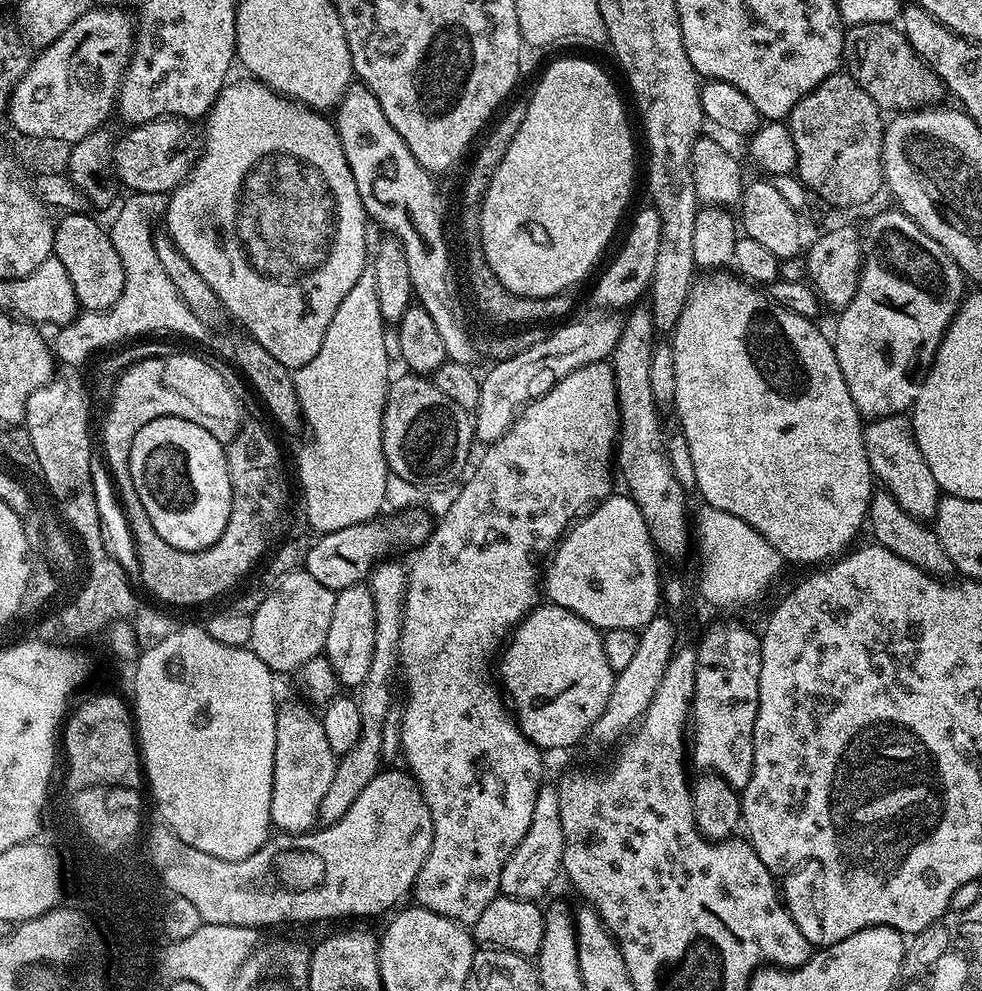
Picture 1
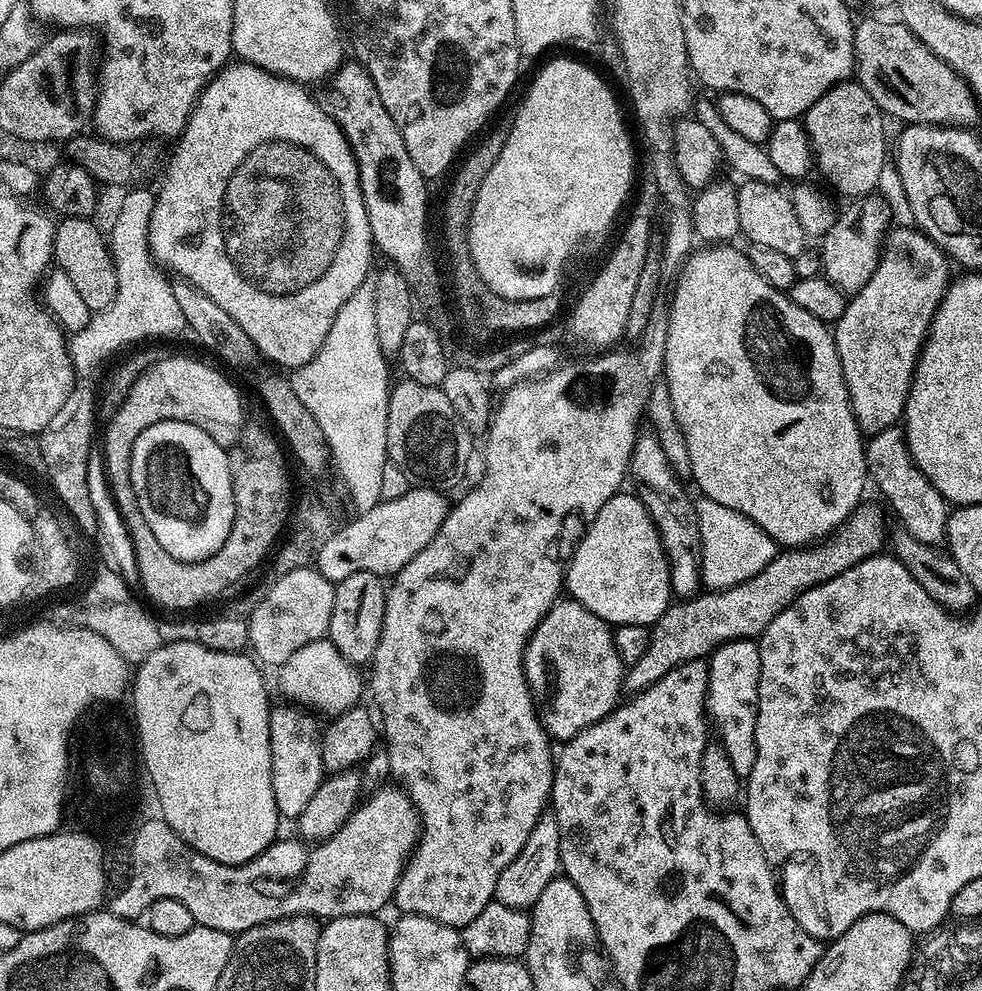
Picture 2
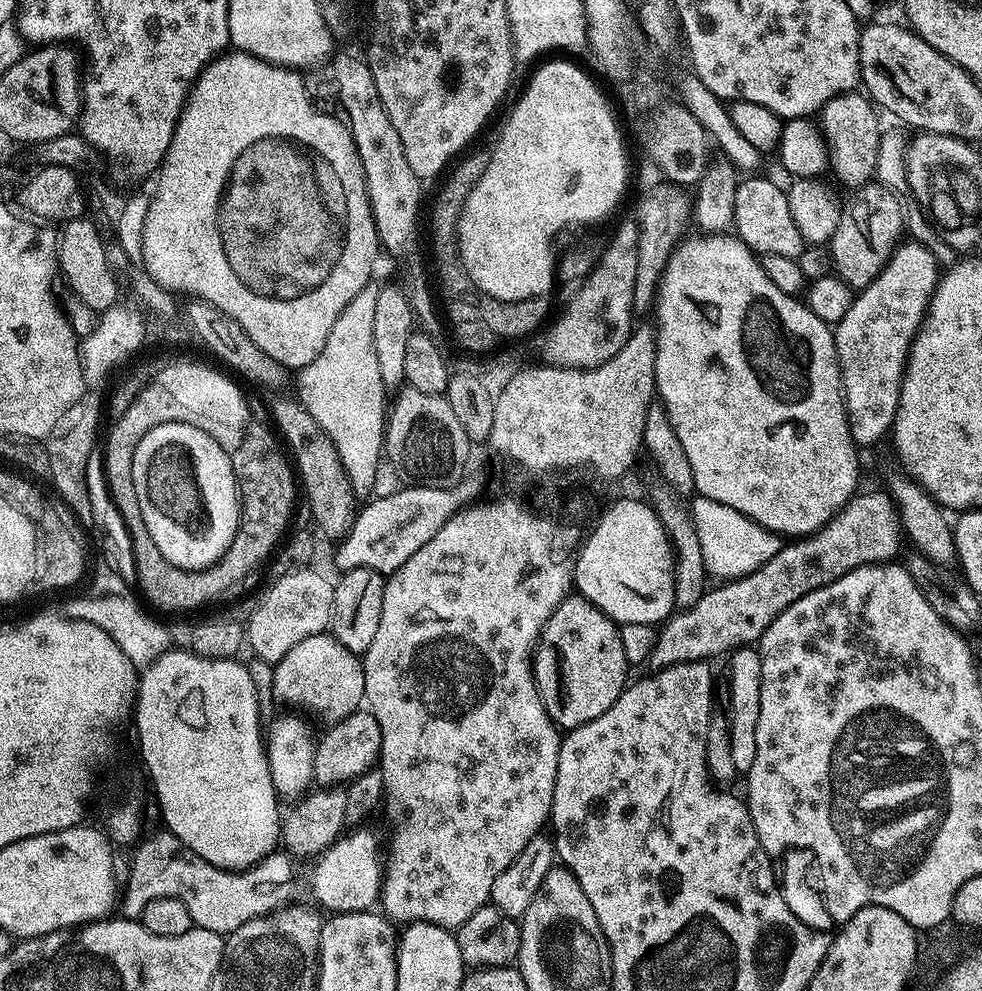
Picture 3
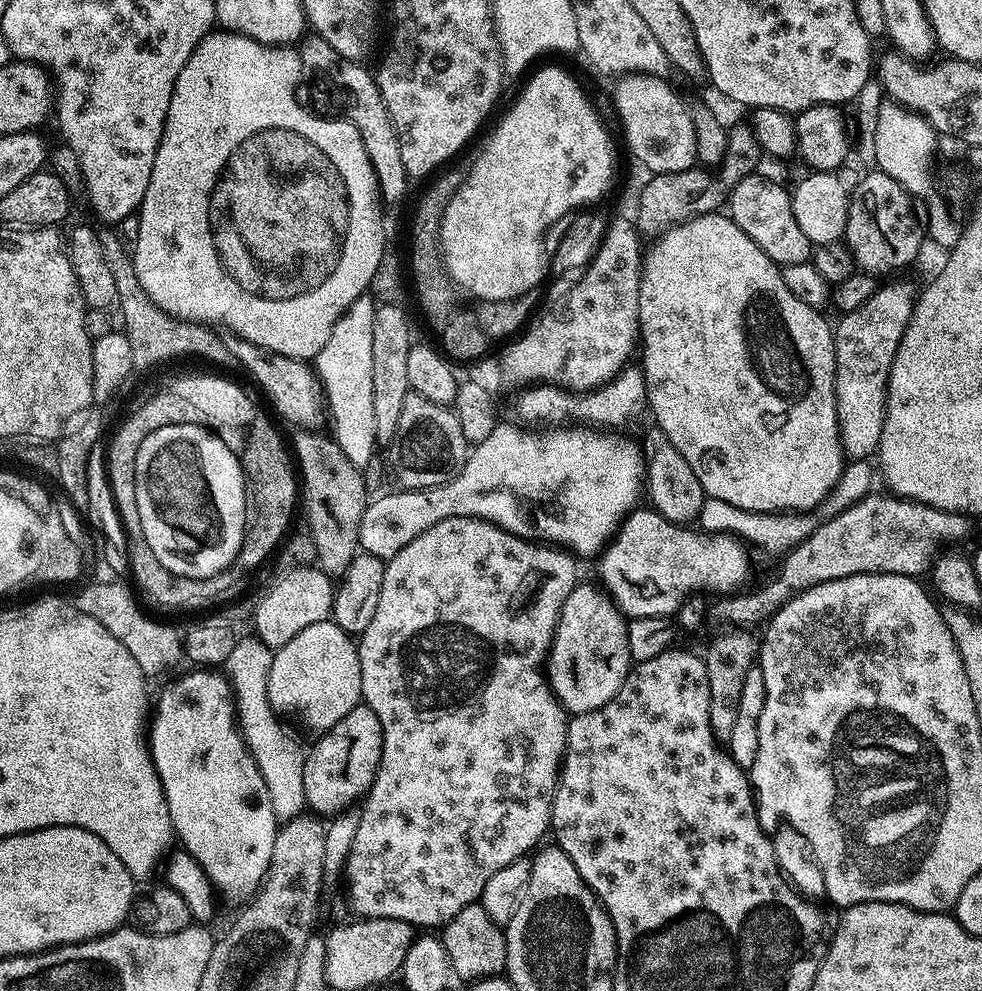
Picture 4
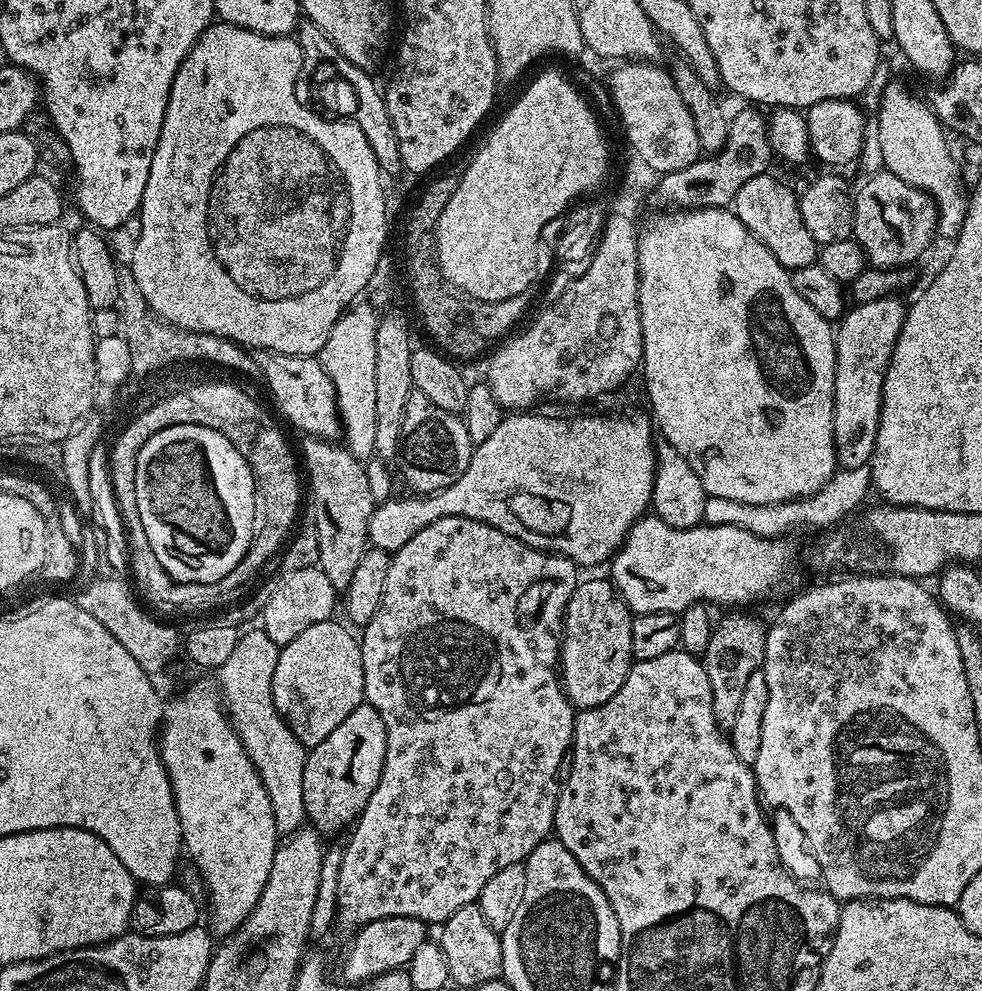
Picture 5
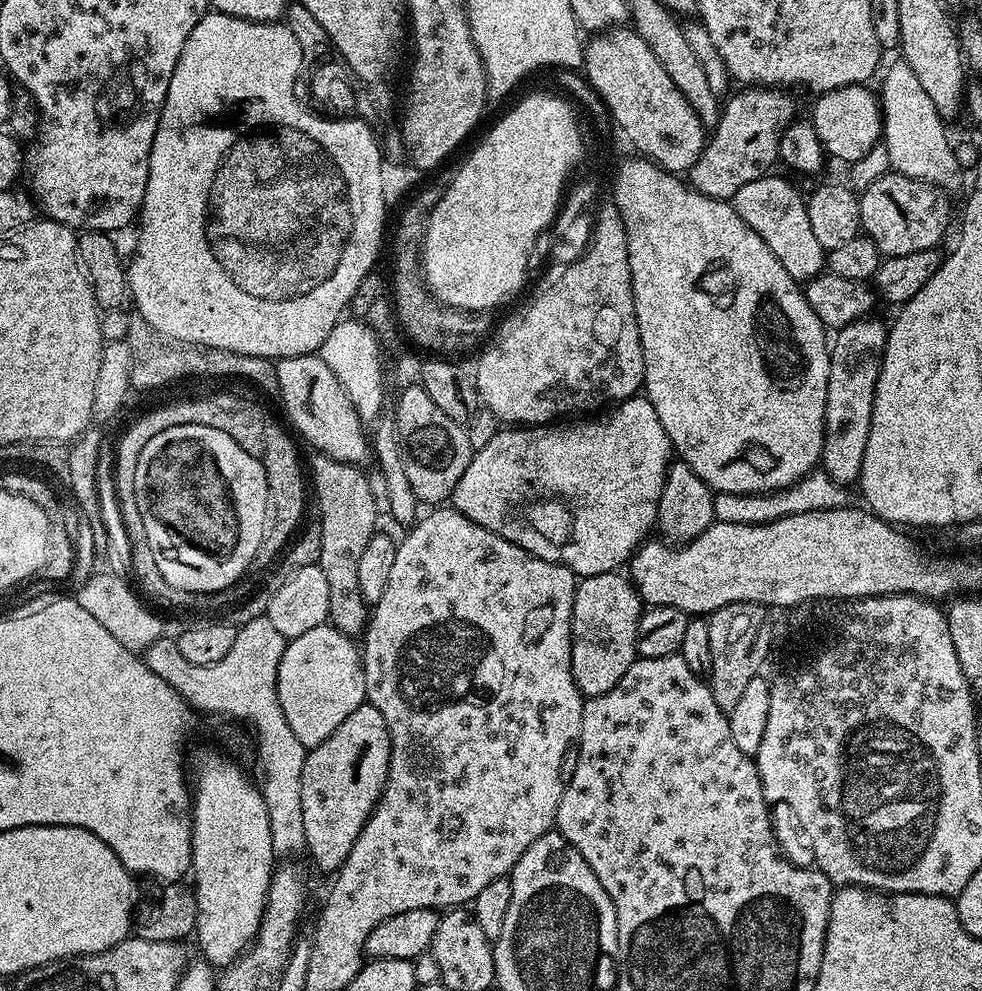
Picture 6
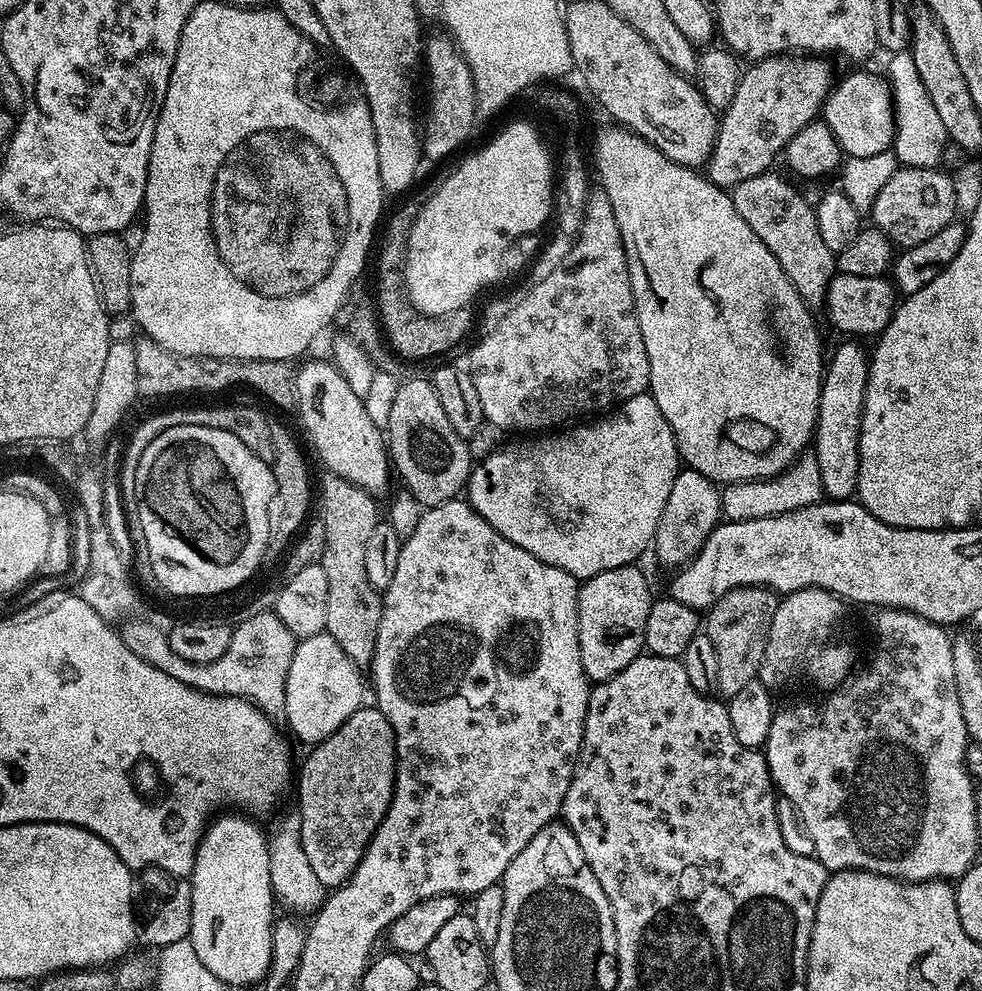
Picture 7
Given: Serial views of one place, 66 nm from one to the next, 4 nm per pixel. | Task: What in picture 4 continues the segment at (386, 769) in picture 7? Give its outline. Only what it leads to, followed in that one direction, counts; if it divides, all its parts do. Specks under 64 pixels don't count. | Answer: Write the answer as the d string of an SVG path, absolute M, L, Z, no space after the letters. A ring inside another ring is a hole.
M361 702L317 740L320 741L312 749L307 749L304 758L307 807L321 813L337 814L355 805L372 787L382 758L382 722L378 722L374 710Z

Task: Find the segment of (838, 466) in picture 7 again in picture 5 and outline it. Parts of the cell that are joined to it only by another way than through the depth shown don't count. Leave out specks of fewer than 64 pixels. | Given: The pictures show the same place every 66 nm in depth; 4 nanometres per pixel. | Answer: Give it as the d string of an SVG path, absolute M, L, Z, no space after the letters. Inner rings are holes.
M891 295L865 304L857 303L845 311L835 329L834 446L840 468L857 468L868 464L874 454L882 410L884 375L890 366L906 311L905 301L898 299Z

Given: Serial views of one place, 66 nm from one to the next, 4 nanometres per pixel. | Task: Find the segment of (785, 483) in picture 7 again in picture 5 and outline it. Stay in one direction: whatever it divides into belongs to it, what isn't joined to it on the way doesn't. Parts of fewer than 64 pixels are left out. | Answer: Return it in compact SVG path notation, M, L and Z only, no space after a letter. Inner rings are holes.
M863 464L862 466L858 466L857 468L840 468L837 470L836 473L832 476L830 480L826 482L826 486L822 486L822 490L818 490L814 493L814 495L810 498L805 498L803 500L787 500L786 502L782 502L781 504L747 504L746 502L734 502L734 498L718 498L717 496L709 496L708 501L706 502L706 510L704 511L704 518L703 523L706 524L729 524L730 526L738 526L742 530L750 530L750 534L754 534L755 536L770 536L773 538L779 537L781 534L784 534L784 531L787 530L787 528L800 528L803 526L803 524L808 524L811 522L812 519L816 516L816 524L820 528L828 528L831 529L833 526L831 524L836 524L839 522L839 520L844 520L847 518L848 515L851 514L852 511L855 510L856 507L859 506L860 503L863 502L864 499L868 496L868 488L869 492L870 489L873 487L872 482L872 470L871 467L869 467L868 464Z

